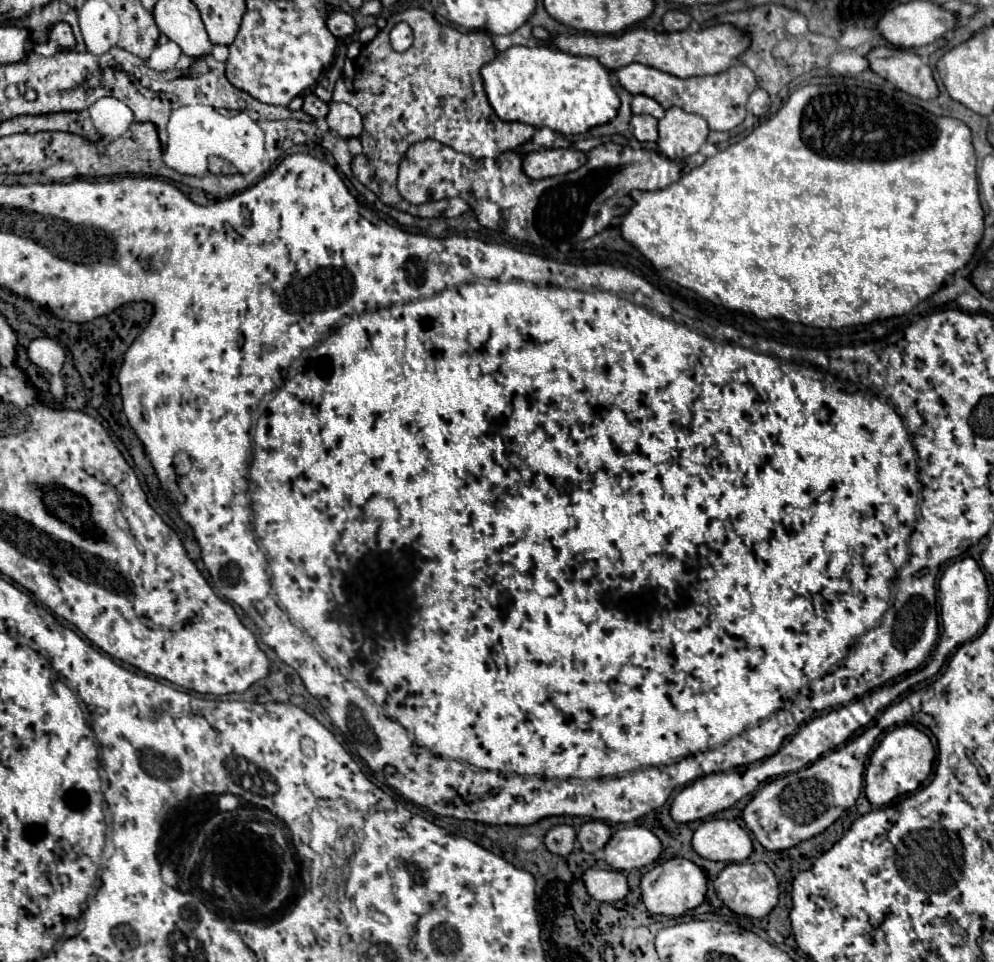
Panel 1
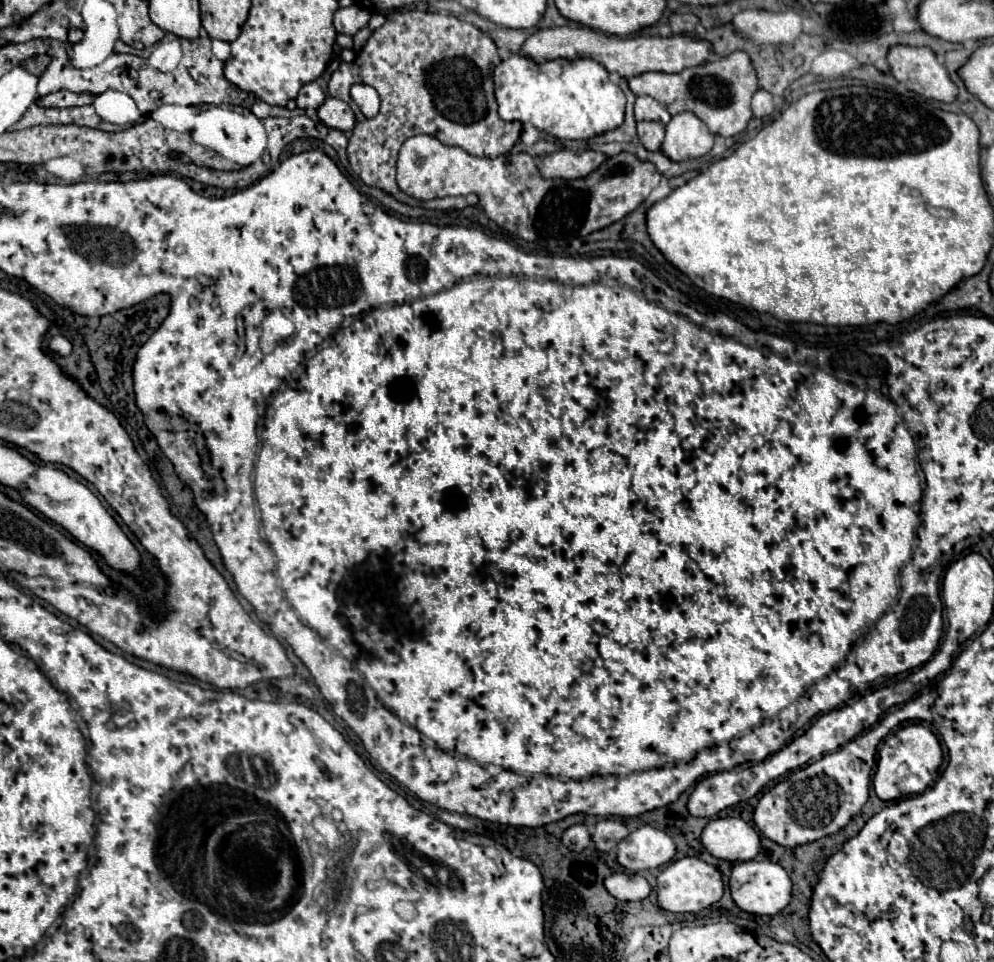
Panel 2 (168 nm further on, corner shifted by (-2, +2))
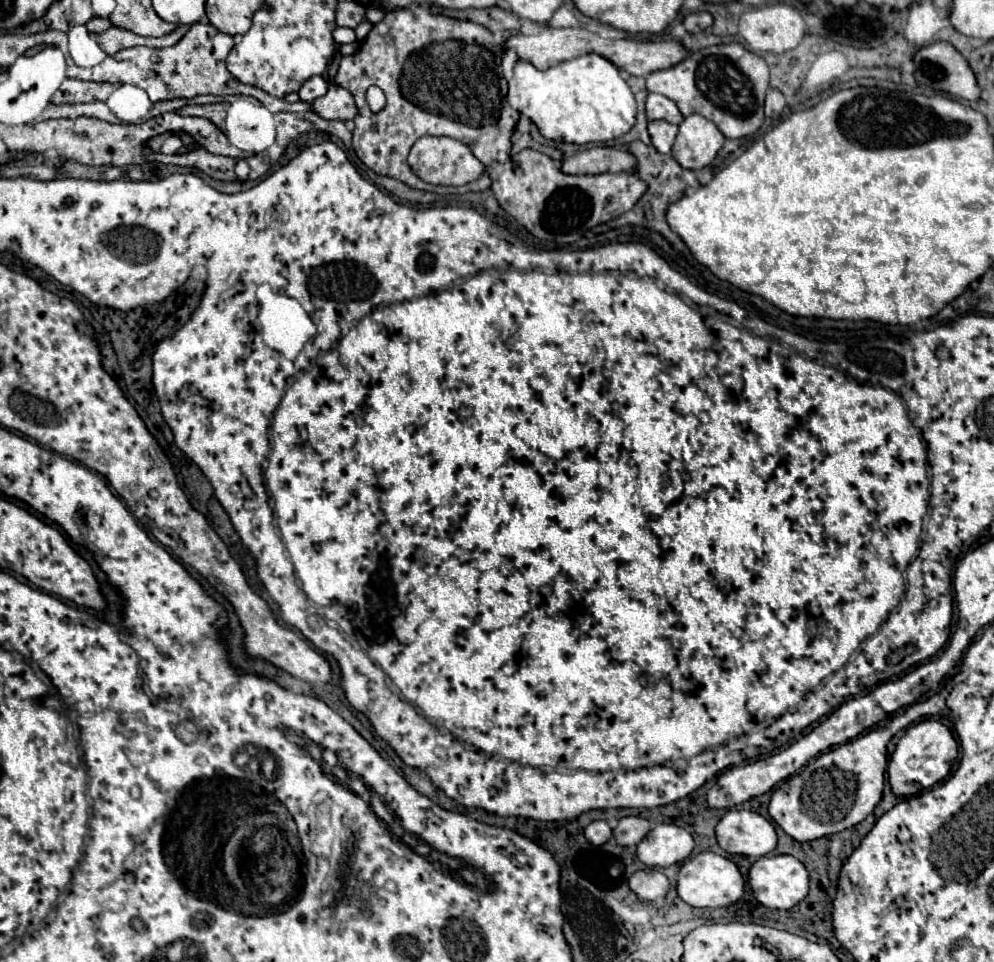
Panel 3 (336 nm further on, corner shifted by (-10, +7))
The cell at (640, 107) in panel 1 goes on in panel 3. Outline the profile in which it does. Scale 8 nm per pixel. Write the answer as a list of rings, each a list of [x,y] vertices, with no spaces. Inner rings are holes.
[[[650,93],[648,99],[646,99],[646,117],[648,121],[654,121],[654,119],[664,119],[664,121],[670,121],[674,125],[680,125],[682,123],[682,113],[678,111],[676,103],[664,95],[658,95],[658,93]]]

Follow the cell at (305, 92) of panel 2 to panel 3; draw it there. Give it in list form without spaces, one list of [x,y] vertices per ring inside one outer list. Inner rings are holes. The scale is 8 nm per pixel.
[[[310,77],[310,79],[302,85],[302,89],[300,89],[298,95],[300,95],[302,101],[312,103],[314,99],[326,95],[326,91],[328,91],[328,81],[326,81],[324,77]]]

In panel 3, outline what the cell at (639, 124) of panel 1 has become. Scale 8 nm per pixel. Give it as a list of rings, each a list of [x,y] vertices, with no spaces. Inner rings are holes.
[[[650,121],[648,131],[652,137],[652,145],[660,153],[668,153],[668,149],[672,149],[672,145],[674,145],[674,137],[678,133],[678,127],[668,121]]]

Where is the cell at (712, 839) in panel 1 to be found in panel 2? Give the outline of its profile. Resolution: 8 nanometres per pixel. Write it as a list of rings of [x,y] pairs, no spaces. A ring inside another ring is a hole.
[[[714,818],[702,832],[702,844],[714,858],[746,862],[760,852],[760,834],[742,818]]]

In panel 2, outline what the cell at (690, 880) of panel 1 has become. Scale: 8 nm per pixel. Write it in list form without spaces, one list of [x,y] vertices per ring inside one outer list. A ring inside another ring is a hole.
[[[686,856],[670,862],[664,872],[658,876],[658,904],[668,912],[690,912],[696,914],[714,902],[718,902],[724,894],[722,874],[716,866],[706,864],[696,856]]]

